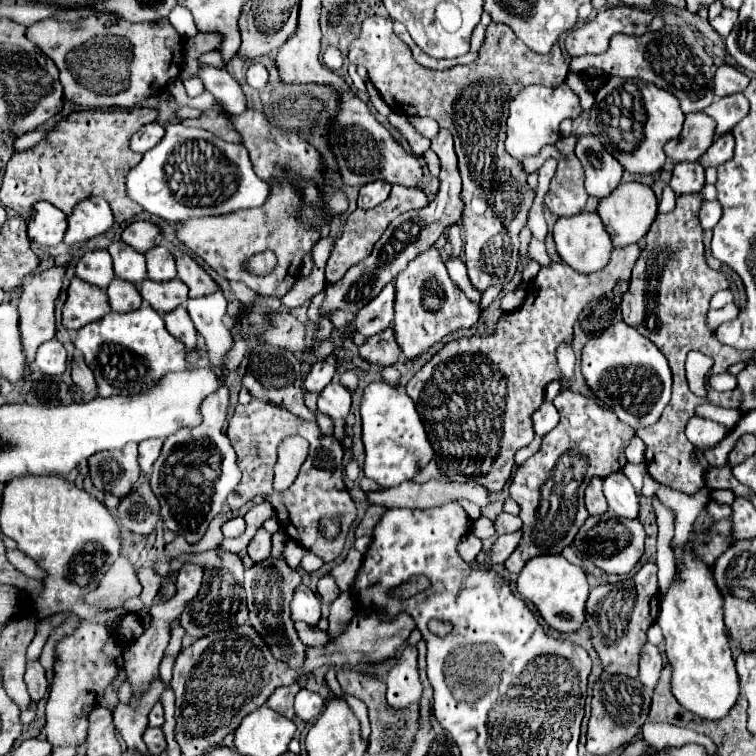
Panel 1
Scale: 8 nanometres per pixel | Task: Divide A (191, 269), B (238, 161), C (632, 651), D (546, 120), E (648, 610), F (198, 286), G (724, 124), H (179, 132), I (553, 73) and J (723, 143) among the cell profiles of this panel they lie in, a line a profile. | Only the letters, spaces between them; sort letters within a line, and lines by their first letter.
A F
B H
C E
D
G
I
J

